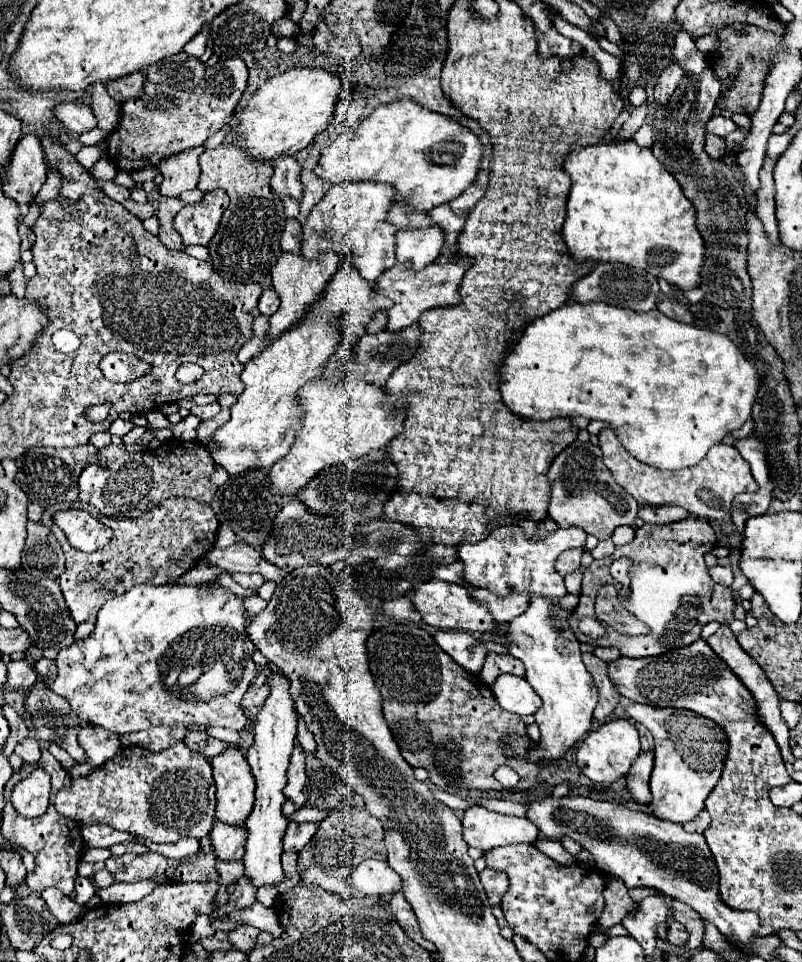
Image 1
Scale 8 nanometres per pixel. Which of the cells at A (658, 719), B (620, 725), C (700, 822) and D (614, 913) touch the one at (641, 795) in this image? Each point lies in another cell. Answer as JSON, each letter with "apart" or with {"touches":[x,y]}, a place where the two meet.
{"A":{"touches":[650,777]},"B":{"touches":[632,763]},"C":"apart","D":"apart"}

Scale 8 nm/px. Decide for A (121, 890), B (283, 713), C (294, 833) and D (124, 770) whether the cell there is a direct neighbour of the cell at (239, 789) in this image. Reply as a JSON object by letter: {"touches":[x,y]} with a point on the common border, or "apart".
{"A":"apart","B":{"touches":[255,788]},"C":"apart","D":{"touches":[215,788]}}

